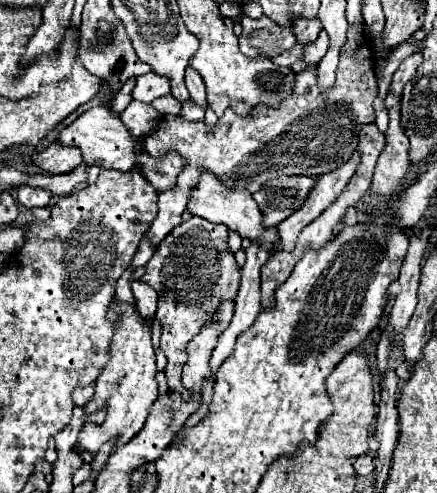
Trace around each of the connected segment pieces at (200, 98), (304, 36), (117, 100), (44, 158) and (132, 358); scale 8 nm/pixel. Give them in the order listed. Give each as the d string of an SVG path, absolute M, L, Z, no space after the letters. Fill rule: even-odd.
M192 66L186 68L186 88L188 88L188 92L190 92L190 98L192 98L198 106L204 106L204 108L208 106L204 82L200 80L200 74L198 74Z
M300 18L300 20L296 20L292 26L294 26L294 34L296 34L296 40L298 40L300 44L308 44L308 42L314 42L314 40L318 38L320 30L322 30L322 24L320 24L320 20L318 20L318 18L314 18L314 20L306 20L306 18Z
M130 78L122 88L120 88L120 92L114 96L114 100L110 102L110 110L114 112L114 114L120 114L130 102L132 102L132 88L134 88L134 78Z
M52 142L48 148L34 152L32 162L48 174L68 174L82 164L82 154L78 146L64 146L60 142Z
M112 300L112 308L108 310L108 318L114 328L114 336L108 350L108 364L96 380L94 398L84 406L86 412L98 412L106 404L106 420L102 426L86 424L78 436L82 450L96 454L102 444L108 440L116 440L114 446L128 444L142 428L148 418L148 408L158 398L158 382L156 382L156 354L150 342L150 328L146 318L142 318L136 310L136 304Z

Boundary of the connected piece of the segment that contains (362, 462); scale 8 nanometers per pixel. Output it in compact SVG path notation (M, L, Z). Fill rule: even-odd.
M368 452L366 455L359 456L354 464L356 472L359 476L367 476L374 472L375 465L373 458L376 456L374 452Z

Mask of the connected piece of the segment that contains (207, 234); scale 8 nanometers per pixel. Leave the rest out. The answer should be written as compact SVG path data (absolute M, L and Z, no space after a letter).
M190 218L188 222L180 224L180 228L174 228L158 244L156 254L146 264L146 274L140 278L142 282L146 282L148 286L152 286L158 292L156 318L160 320L160 326L162 326L160 348L164 350L164 354L168 358L168 364L166 364L164 372L166 372L166 378L168 378L168 386L172 390L180 392L184 396L184 400L190 400L190 392L180 382L182 366L184 366L184 360L186 360L186 344L196 336L196 332L200 332L200 326L204 324L204 320L208 320L216 312L220 302L234 300L236 292L240 288L240 268L236 266L234 254L228 252L226 244L228 244L228 228L224 228L222 224L206 222L202 218Z

